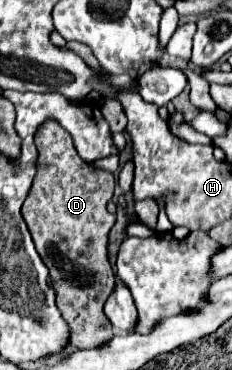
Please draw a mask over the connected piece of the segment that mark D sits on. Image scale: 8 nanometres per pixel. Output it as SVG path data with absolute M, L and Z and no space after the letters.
M46 121L38 129L36 149L38 149L38 173L30 189L30 195L22 205L22 215L32 233L36 251L50 271L50 283L54 285L56 291L58 309L70 329L70 345L78 349L92 349L112 337L112 325L104 315L104 301L112 293L116 281L106 251L108 233L116 221L116 214L108 213L106 209L116 187L114 175L84 163L74 149L72 137L56 121Z

